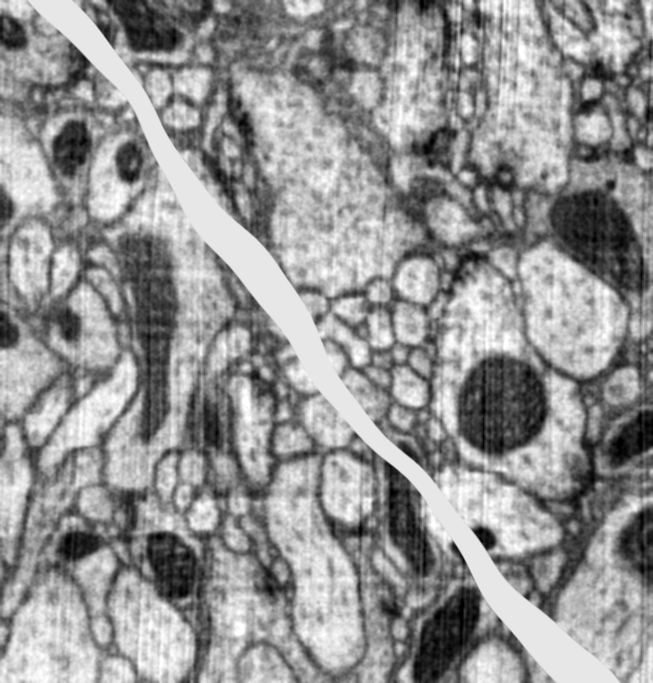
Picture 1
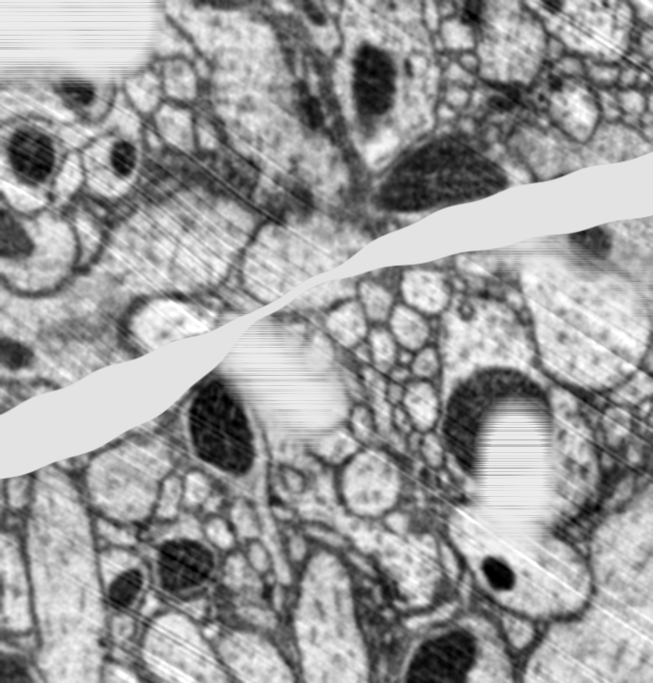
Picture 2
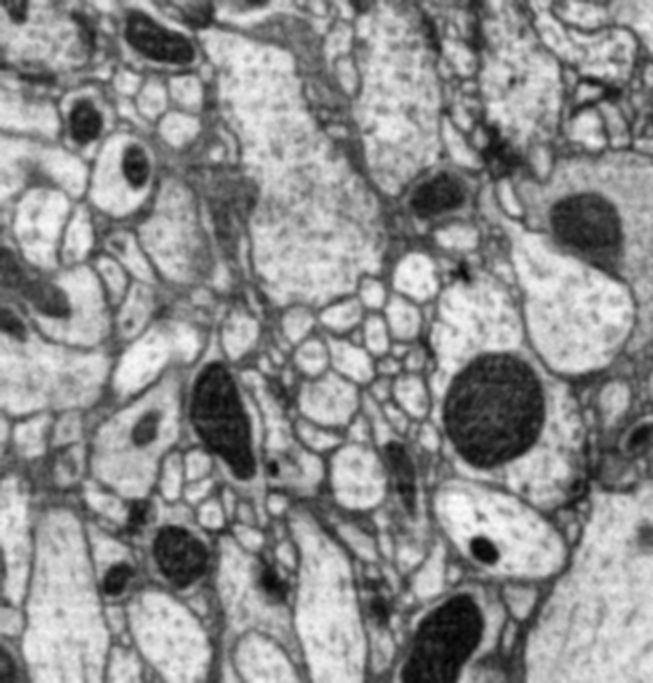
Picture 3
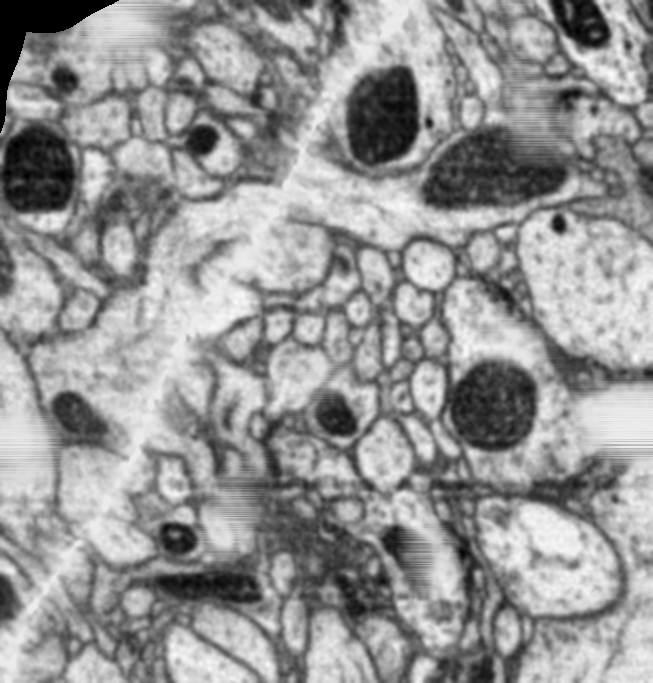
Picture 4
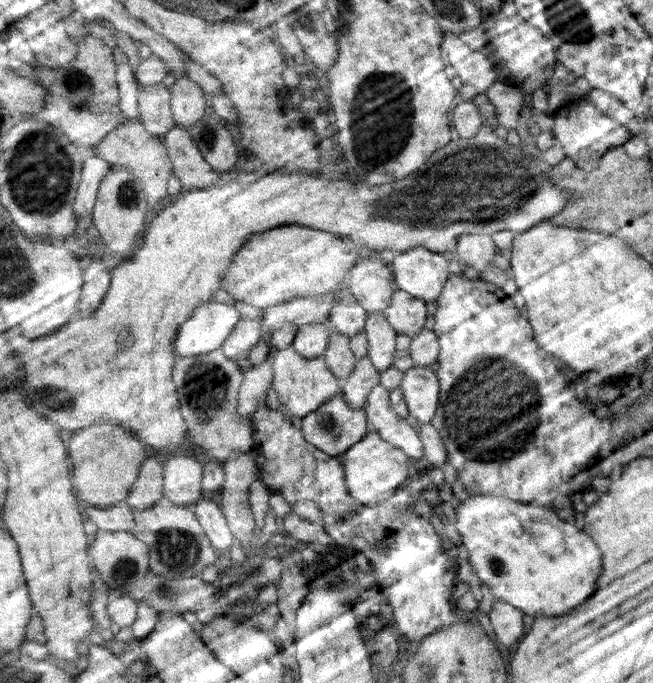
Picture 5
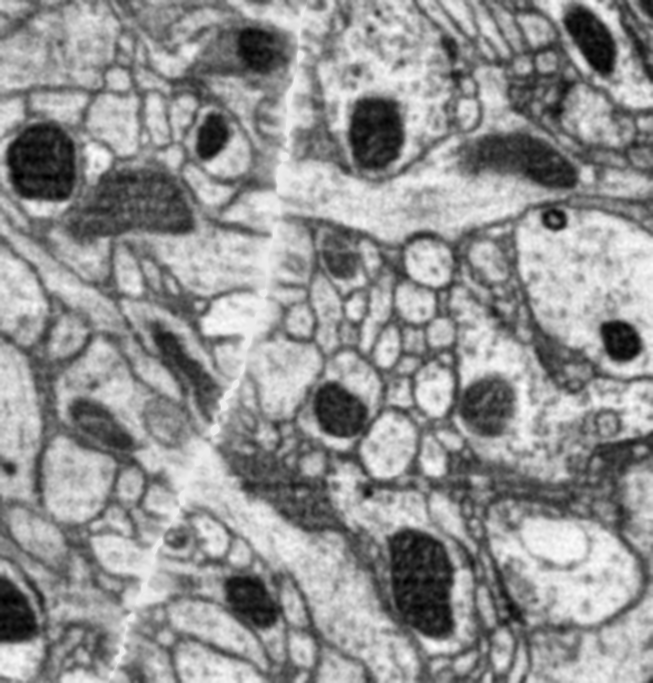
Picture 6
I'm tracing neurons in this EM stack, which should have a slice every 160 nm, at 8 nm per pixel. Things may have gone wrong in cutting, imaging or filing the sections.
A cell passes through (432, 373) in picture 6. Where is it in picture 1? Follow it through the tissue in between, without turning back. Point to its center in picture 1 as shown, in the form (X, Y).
(410, 389)

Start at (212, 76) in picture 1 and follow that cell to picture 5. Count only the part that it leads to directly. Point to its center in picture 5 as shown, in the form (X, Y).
(188, 100)

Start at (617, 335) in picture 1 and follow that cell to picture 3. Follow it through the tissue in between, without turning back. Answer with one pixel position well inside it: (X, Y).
(579, 317)

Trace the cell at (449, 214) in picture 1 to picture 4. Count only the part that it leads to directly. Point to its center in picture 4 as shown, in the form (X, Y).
(485, 249)

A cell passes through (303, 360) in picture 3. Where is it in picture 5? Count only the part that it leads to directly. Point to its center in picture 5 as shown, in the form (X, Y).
(313, 340)

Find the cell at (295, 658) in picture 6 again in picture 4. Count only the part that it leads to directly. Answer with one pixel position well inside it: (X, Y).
(295, 618)

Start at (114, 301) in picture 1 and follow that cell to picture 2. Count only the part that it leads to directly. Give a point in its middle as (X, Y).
(92, 232)

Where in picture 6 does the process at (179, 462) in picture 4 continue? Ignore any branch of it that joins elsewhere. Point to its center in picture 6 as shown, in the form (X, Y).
(163, 502)

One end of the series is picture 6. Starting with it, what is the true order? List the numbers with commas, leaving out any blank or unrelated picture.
6, 4, 5, 2, 3, 1

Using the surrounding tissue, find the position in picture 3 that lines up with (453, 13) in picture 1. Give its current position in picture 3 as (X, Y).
(441, 22)

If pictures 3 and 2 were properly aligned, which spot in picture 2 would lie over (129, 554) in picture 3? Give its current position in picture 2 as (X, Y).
(135, 568)

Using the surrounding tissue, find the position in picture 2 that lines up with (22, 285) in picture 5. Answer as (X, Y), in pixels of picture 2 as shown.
(4, 240)

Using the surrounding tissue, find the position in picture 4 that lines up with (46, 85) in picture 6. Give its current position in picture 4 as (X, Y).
(44, 84)

